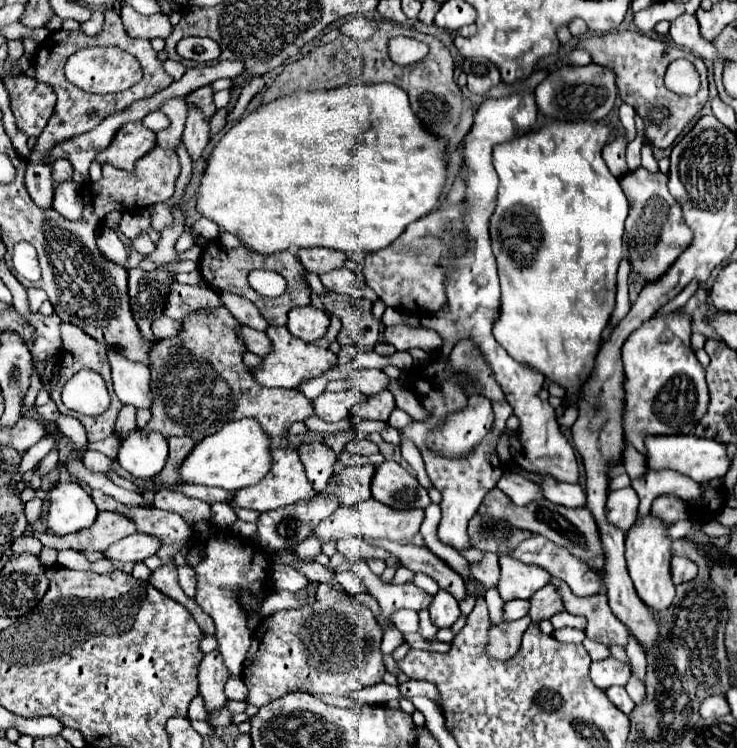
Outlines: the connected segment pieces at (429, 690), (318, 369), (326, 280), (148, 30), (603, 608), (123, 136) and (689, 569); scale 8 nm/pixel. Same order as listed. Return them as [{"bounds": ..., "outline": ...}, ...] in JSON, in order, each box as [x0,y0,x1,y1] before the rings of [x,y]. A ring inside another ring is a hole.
[{"bounds":[399,680,441,702],"outline":[[[409,680],[409,682],[401,684],[399,690],[401,690],[401,694],[405,694],[405,696],[409,696],[409,698],[411,698],[411,696],[427,696],[427,698],[431,698],[433,702],[439,702],[439,700],[441,700],[441,694],[439,694],[437,686],[431,684],[431,682]]]},{"bounds":[251,326,337,388],"outline":[[[267,326],[267,338],[271,340],[271,352],[261,358],[261,364],[251,368],[251,376],[261,386],[279,386],[279,388],[297,388],[303,380],[319,376],[335,366],[337,354],[329,348],[321,348],[315,344],[305,344],[303,340],[291,336],[285,326]]]},{"bounds":[319,268,377,302],"outline":[[[339,268],[339,270],[323,274],[319,278],[321,278],[321,282],[327,290],[341,292],[341,294],[351,294],[355,298],[365,298],[365,300],[371,300],[371,302],[377,300],[375,292],[371,292],[371,288],[363,282],[361,274],[351,272],[347,268]]]},{"bounds":[121,4,171,40],"outline":[[[123,4],[121,18],[123,18],[123,26],[125,26],[125,32],[129,34],[129,38],[153,40],[153,38],[167,38],[171,32],[169,16],[163,12],[143,16],[143,14],[135,12],[131,6]]]},{"bounds":[551,578,629,646],"outline":[[[551,578],[551,584],[561,594],[563,606],[567,612],[587,618],[587,628],[585,628],[587,638],[599,640],[601,644],[607,644],[607,646],[609,644],[621,644],[621,646],[627,644],[627,636],[629,636],[627,626],[623,626],[621,620],[611,612],[605,590],[595,596],[579,598],[571,592],[571,588],[563,580]]]},{"bounds":[97,122,155,171],"outline":[[[141,122],[125,124],[117,130],[111,144],[97,152],[99,164],[113,164],[117,168],[131,171],[135,160],[145,156],[155,146],[155,132],[147,130]]]},{"bounds":[671,556,697,584],"outline":[[[673,556],[671,558],[671,574],[673,574],[673,582],[675,584],[683,584],[683,582],[695,578],[697,566],[691,560],[687,560],[687,558]]]}]

